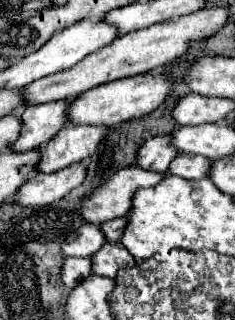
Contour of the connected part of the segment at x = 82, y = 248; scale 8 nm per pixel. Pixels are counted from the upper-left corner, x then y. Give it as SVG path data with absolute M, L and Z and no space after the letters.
M83 225L79 233L63 243L63 253L67 257L91 257L95 251L99 251L99 247L103 247L103 243L107 243L107 239L99 227Z

